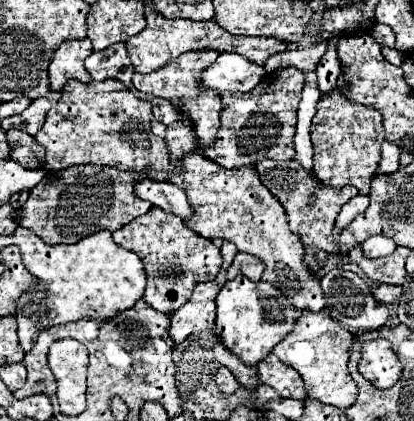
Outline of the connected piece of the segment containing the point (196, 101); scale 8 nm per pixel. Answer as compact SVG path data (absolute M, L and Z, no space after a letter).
M188 51L176 59L170 59L162 69L156 69L154 73L148 73L148 75L138 75L134 73L134 87L144 93L144 95L152 95L152 97L158 97L158 95L176 95L174 99L170 99L170 103L178 109L178 113L186 115L188 119L192 119L194 123L194 131L198 135L198 143L200 145L208 145L214 141L216 137L216 131L218 131L218 125L220 125L220 95L218 93L212 93L212 91L200 91L200 81L198 81L198 75L202 69L206 69L208 65L212 65L216 61L218 53L216 51Z

